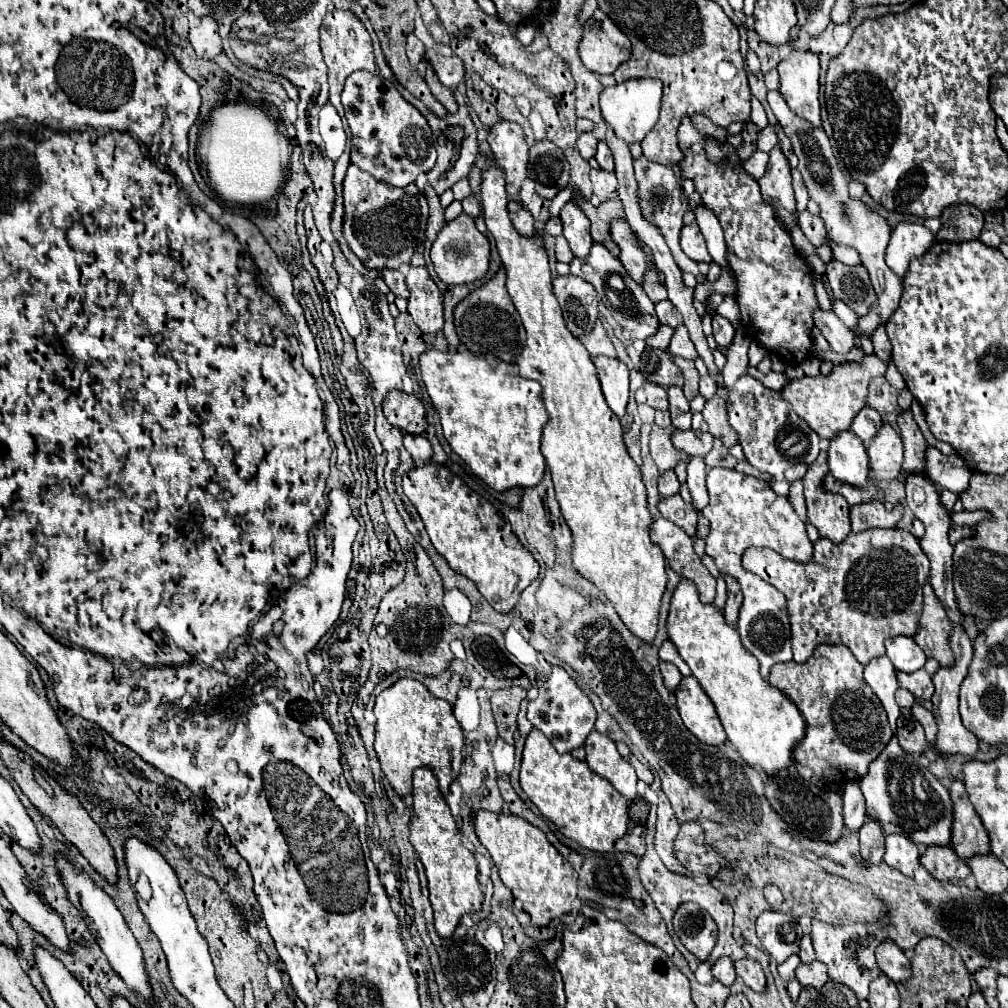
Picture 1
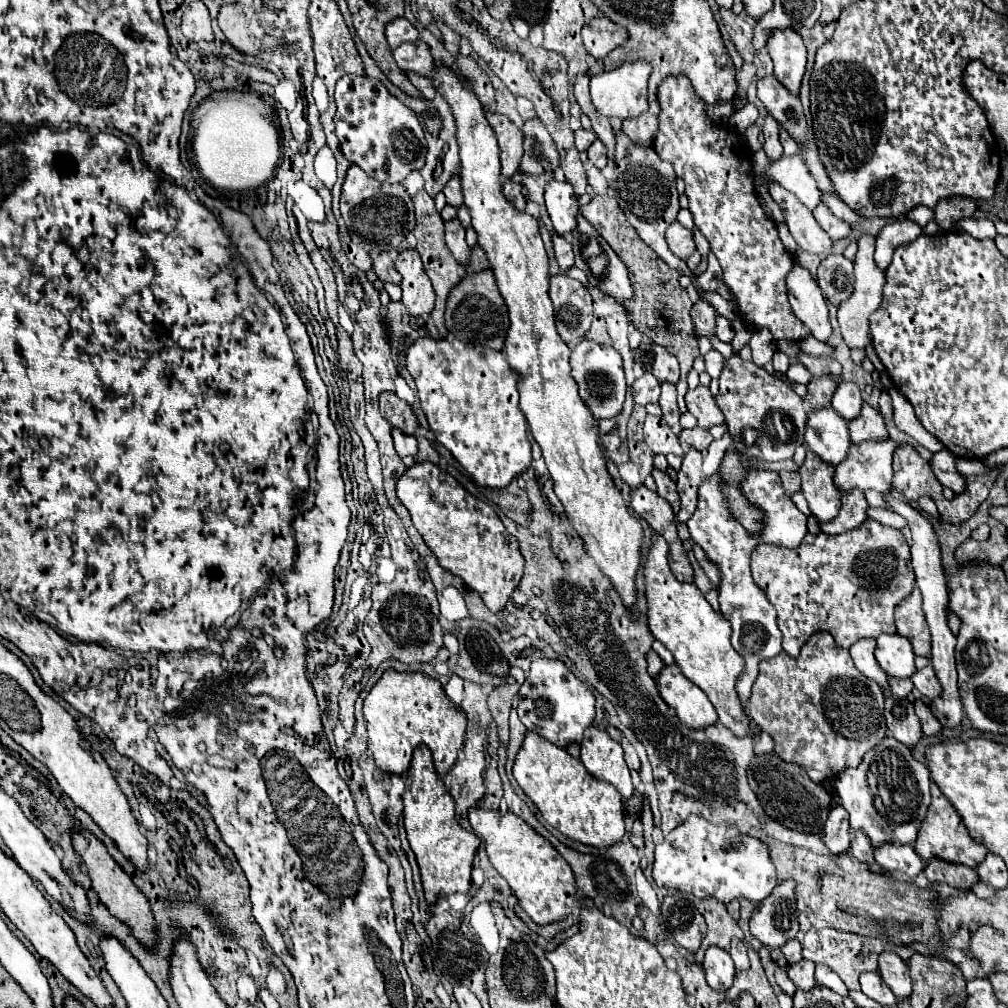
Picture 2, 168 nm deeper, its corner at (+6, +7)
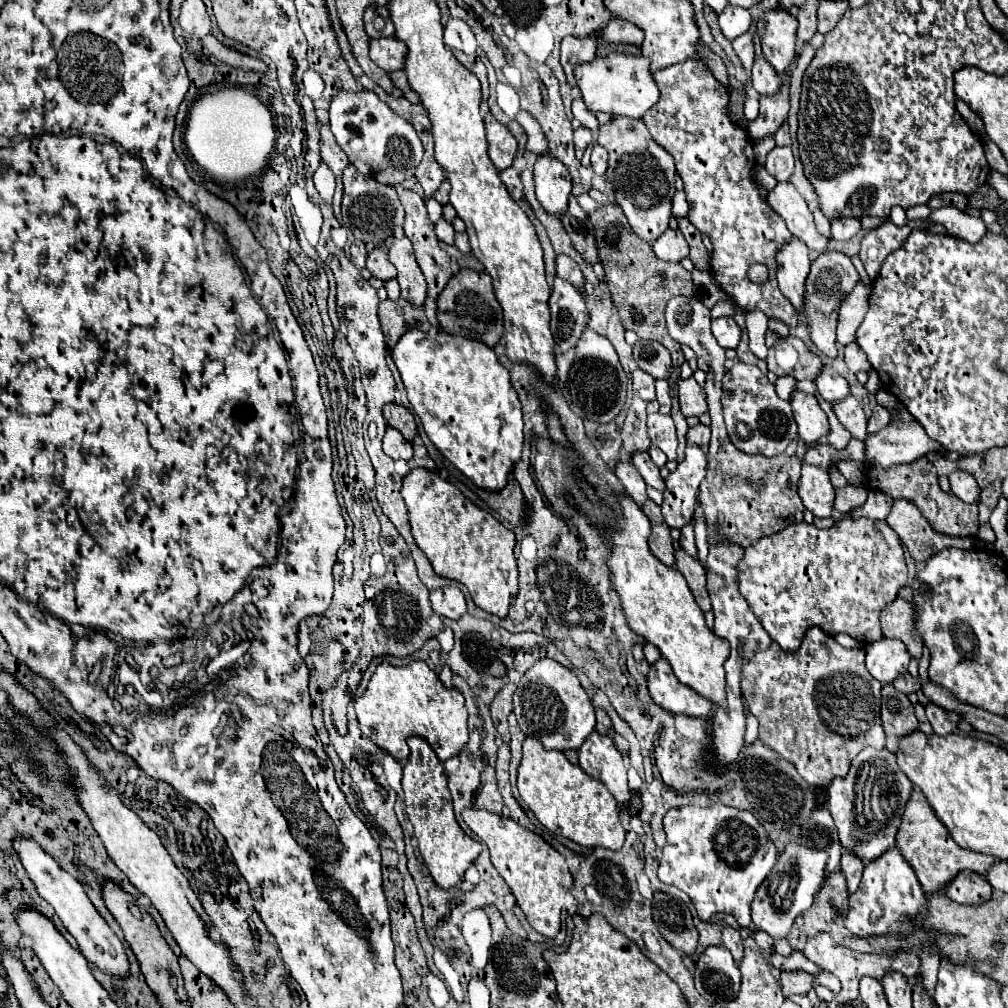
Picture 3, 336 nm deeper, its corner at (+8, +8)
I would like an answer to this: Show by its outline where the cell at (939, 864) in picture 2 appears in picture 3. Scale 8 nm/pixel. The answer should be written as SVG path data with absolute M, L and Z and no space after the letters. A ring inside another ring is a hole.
M964 870L960 872L946 888L944 894L950 900L956 900L958 904L984 904L986 900L992 898L992 886L988 880L976 872Z

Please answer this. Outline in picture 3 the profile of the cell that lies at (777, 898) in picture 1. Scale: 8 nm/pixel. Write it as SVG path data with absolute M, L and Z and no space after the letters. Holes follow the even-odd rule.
M714 804L708 808L700 806L680 806L672 808L664 816L664 830L668 836L668 842L662 850L660 858L660 870L658 878L664 884L672 884L686 892L696 908L696 914L700 920L708 920L716 912L732 914L740 928L750 928L750 902L756 894L756 888L762 884L764 876L774 868L778 850L774 842L768 838L762 824L754 818L752 812L730 808L724 804Z

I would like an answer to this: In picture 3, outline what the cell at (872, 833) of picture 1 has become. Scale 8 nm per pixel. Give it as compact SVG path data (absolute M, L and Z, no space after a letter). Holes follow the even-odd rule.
M844 852L842 854L842 862L840 862L840 872L846 878L846 886L848 892L854 894L858 884L860 884L860 876L862 876L862 868L864 864L860 864L860 860L856 860L856 856L852 856L852 852Z

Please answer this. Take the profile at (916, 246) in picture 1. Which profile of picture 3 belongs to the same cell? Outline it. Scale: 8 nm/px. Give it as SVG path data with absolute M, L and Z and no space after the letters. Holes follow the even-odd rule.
M894 222L882 224L874 230L870 230L864 238L862 238L862 246L860 246L860 260L870 276L870 280L874 280L878 276L880 264L884 262L884 258L894 252L896 248L902 246L902 242L906 240L906 236L910 234L910 230L914 230L918 226L914 226L914 222L906 222L904 226L896 226Z

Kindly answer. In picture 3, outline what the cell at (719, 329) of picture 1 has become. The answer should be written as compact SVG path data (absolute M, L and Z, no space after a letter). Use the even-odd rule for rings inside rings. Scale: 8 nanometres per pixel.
M722 316L722 318L712 320L712 334L722 348L736 350L740 336L742 336L742 330L732 316Z

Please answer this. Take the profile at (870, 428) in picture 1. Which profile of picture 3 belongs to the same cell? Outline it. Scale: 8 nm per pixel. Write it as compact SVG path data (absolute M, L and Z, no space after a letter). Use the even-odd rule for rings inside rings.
M822 366L822 370L818 372L816 376L816 388L818 388L818 394L828 400L828 402L836 402L844 396L850 394L850 388L848 388L848 382L830 366Z

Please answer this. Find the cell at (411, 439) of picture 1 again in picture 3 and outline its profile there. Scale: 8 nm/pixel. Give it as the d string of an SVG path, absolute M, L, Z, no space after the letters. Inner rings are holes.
M388 428L384 434L384 452L392 460L410 460L412 458L412 444L396 432L396 428Z

